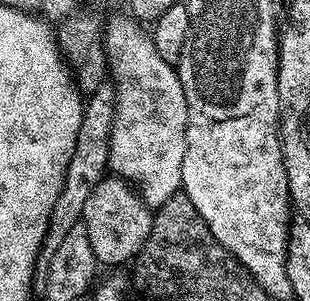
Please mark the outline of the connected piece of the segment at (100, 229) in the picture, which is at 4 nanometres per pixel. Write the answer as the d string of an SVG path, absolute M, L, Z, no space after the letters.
M105 175L94 191L90 191L82 218L86 239L90 239L90 251L94 251L97 262L101 266L131 262L150 235L152 215L153 210L129 182L122 177Z

